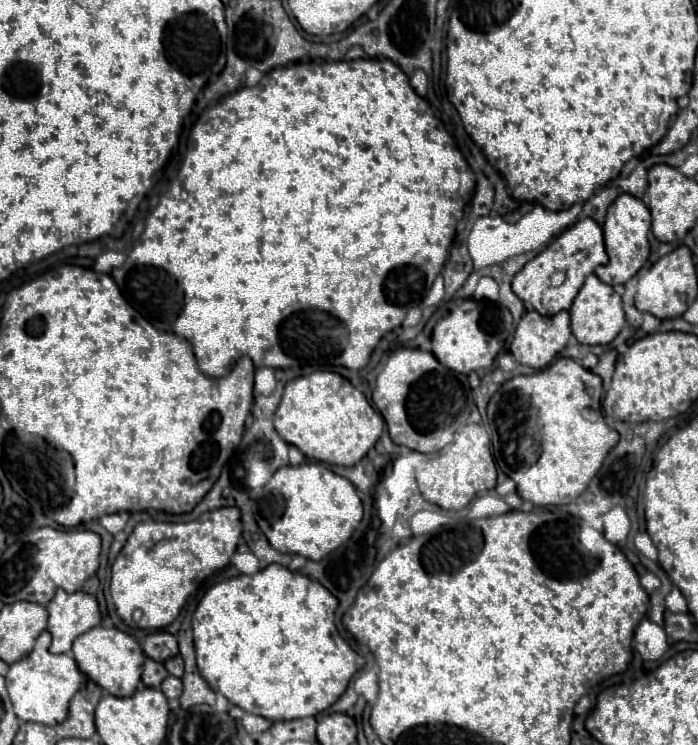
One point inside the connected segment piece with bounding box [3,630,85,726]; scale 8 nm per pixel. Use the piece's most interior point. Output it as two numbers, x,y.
40,686

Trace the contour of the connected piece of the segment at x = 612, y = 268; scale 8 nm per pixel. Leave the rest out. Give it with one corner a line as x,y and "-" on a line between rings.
621,194
609,206
607,216
605,216
605,224
603,224
609,264
597,266
595,274
603,282
607,282
609,286
625,284
629,278
633,278
649,258
649,238
647,238
649,232
651,232
651,212
649,212
649,208
643,204
643,200
639,200
631,194

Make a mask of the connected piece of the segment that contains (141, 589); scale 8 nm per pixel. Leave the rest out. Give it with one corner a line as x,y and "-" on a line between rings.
235,506
211,510
192,522
139,522
111,568
111,598
121,620
127,626
145,630
159,630
169,626
189,596
197,590
197,586
215,570
221,570
229,564
237,550
241,531
241,512

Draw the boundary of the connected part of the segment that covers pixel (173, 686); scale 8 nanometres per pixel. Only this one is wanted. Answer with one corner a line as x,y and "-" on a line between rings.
167,676
163,680
163,684
161,684
161,690
163,690
163,694
167,698
179,698
181,692
183,692
183,682
179,678
175,678
175,676

